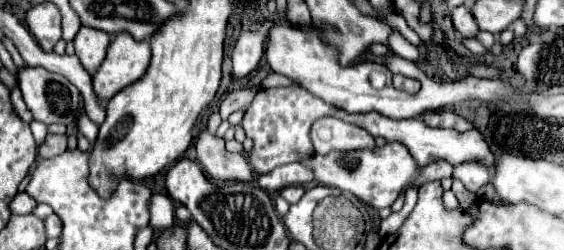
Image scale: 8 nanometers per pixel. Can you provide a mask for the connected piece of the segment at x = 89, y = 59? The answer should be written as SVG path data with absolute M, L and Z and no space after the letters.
M82 27L78 31L78 35L74 39L76 55L82 63L82 67L90 75L94 75L98 71L98 67L102 65L110 41L112 41L112 37L104 31L96 31L96 29L90 29L90 27Z

